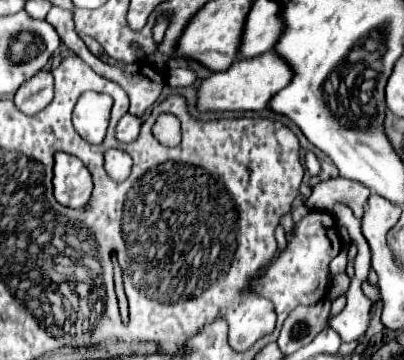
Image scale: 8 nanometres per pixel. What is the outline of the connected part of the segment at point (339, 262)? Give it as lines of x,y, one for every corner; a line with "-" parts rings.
342,248
340,254
330,262
330,274
336,276
340,272
346,272
346,264
348,264
348,260
346,260
346,248

